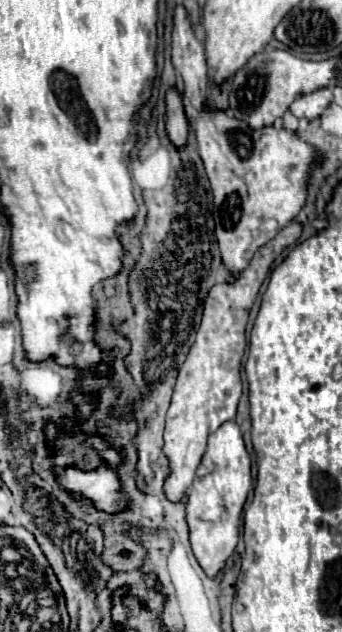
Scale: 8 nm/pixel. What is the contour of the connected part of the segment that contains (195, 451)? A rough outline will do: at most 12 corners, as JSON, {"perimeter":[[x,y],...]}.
{"perimeter":[[298,222],[216,284],[166,414],[164,496],[186,502],[206,440],[234,420],[246,324]]}

